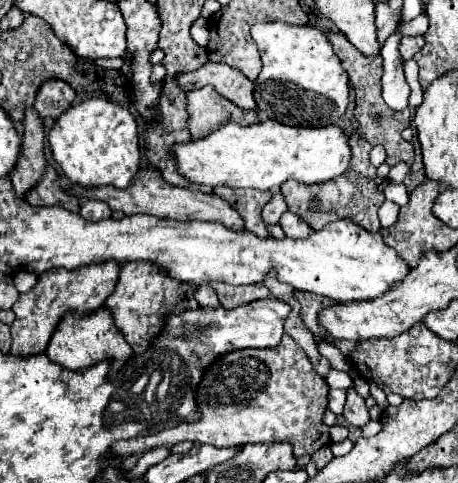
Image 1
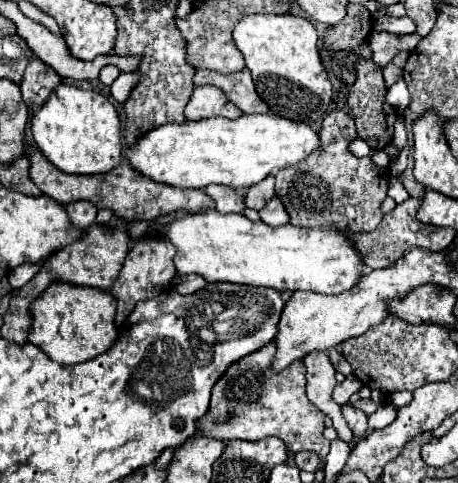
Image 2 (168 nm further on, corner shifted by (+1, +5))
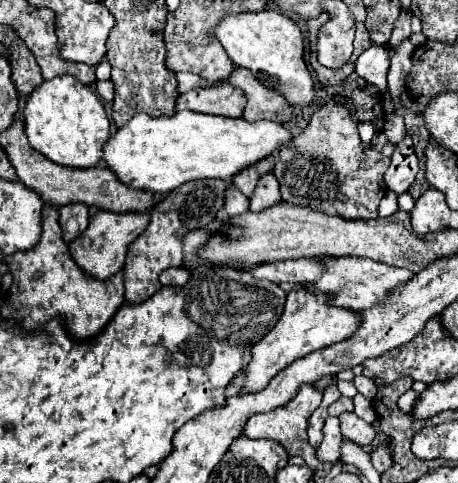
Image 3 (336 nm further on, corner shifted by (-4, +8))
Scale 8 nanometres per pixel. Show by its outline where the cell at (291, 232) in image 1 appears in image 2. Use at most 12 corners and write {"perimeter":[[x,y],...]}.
{"perimeter":[[279,197],[259,211],[263,223],[279,227],[289,223]]}

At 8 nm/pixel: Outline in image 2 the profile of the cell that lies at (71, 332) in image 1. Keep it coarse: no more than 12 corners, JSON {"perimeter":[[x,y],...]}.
{"perimeter":[[55,281],[29,305],[27,341],[61,365],[119,335],[107,289]]}

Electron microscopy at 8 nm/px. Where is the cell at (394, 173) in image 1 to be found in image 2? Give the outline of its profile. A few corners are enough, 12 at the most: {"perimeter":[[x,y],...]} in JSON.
{"perimeter":[[397,115],[393,143],[401,149],[407,143],[403,115]]}

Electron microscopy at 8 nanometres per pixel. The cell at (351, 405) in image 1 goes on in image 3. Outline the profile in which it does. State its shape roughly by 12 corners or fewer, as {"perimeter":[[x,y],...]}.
{"perimeter":[[354,412],[340,416],[342,436],[368,446],[374,428]]}

